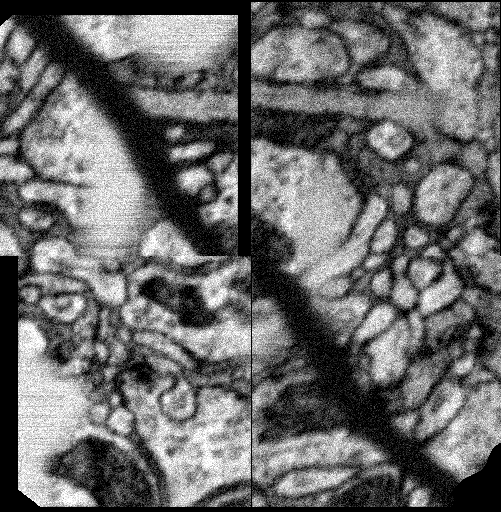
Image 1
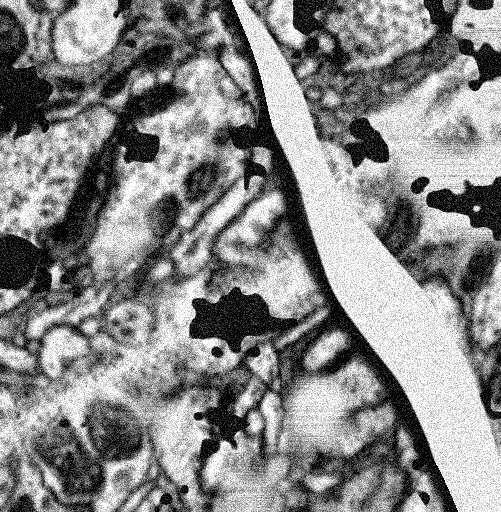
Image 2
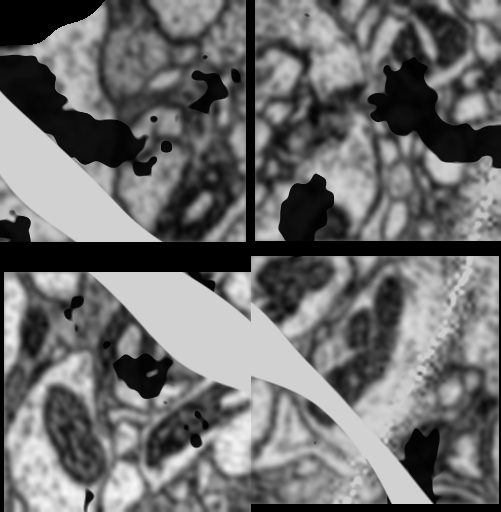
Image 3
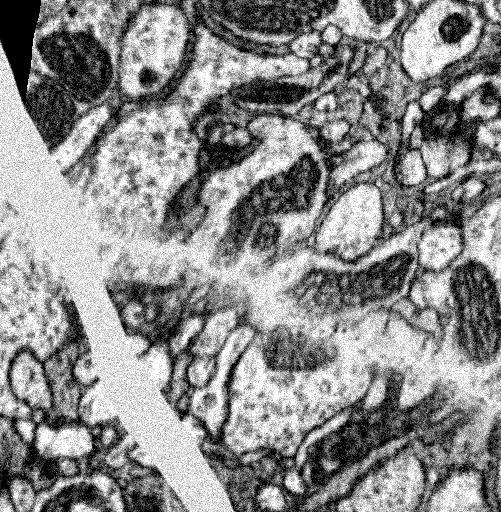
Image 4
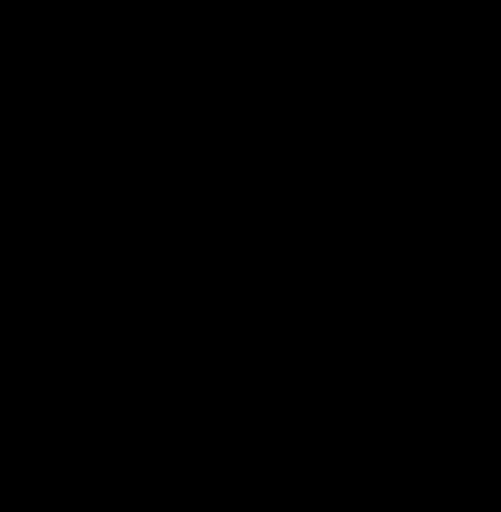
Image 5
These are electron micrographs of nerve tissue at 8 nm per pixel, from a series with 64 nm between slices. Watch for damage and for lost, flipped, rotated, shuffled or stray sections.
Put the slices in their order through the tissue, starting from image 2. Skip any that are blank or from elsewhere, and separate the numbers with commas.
2, 3, 4, 1

